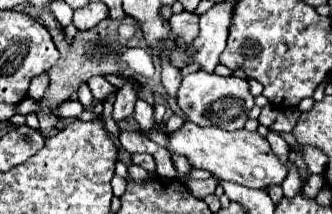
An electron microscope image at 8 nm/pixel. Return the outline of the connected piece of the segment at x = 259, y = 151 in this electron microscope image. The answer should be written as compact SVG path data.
M185 122L181 130L169 136L171 150L185 156L193 168L209 170L219 180L237 182L247 188L267 188L273 184L283 184L287 176L287 166L271 150L269 142L259 132L249 130L221 130L221 128L201 128L193 122Z

